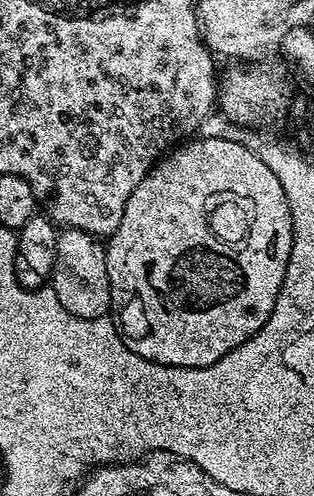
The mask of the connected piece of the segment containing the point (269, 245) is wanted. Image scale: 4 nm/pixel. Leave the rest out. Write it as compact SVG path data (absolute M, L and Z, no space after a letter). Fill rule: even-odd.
M227 136L195 139L172 147L152 167L129 194L121 226L105 244L113 319L127 348L146 360L182 368L213 366L269 322L293 246L285 190L258 151Z

